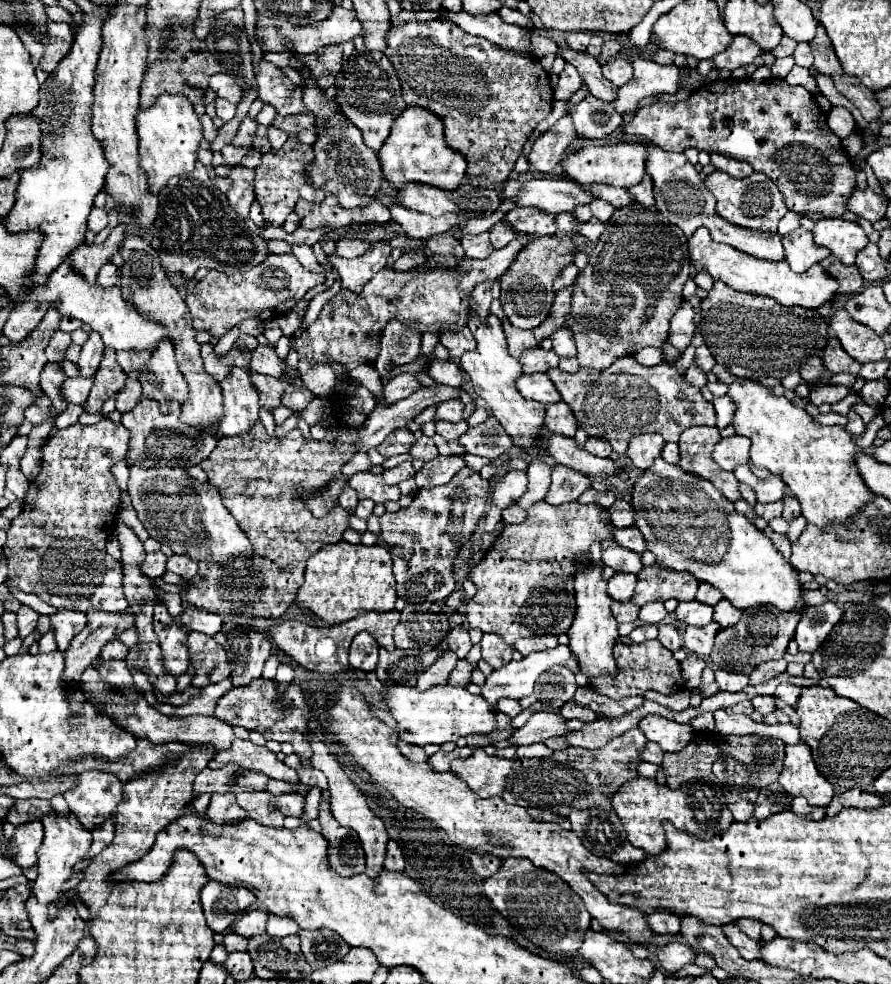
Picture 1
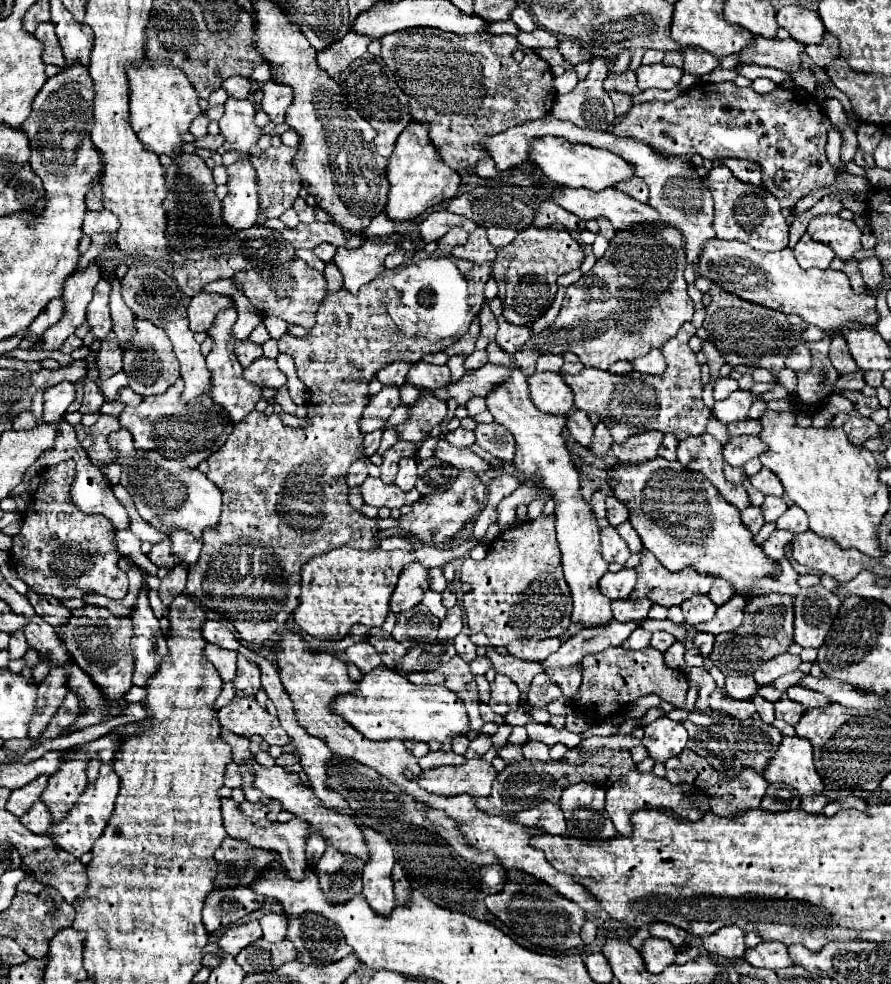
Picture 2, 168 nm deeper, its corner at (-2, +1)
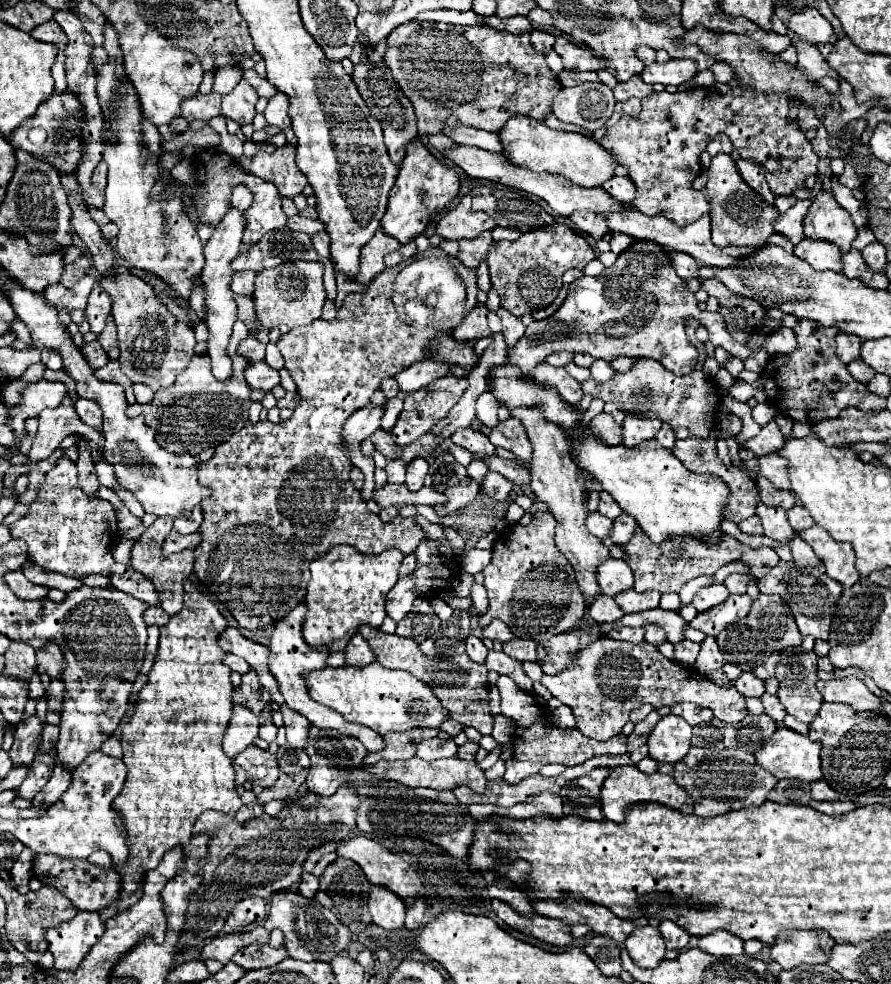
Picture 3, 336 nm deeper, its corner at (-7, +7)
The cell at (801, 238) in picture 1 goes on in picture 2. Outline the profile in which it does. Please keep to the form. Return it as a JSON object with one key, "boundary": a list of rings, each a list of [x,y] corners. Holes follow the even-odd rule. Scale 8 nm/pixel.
{"boundary":[[[802,235],[802,239],[794,247],[794,255],[802,269],[810,269],[810,267],[828,269],[834,259],[834,251],[830,247],[812,241],[808,235]]]}

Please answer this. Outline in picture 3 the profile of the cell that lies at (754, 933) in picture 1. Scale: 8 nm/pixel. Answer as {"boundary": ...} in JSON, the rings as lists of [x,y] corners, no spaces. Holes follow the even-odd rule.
{"boundary":[[[723,929],[713,931],[699,939],[699,949],[703,949],[705,953],[711,953],[711,955],[717,955],[717,957],[741,955],[741,953],[745,953],[743,945],[745,945],[745,941],[741,941],[737,935],[729,935]]]}

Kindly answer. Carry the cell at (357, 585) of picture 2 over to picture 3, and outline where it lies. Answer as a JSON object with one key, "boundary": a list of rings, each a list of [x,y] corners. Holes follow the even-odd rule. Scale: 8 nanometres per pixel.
{"boundary":[[[335,545],[327,555],[315,559],[311,563],[311,581],[305,597],[305,641],[311,647],[329,647],[331,651],[343,651],[361,623],[381,627],[387,615],[387,591],[391,591],[399,579],[403,557],[405,555],[395,549],[387,549],[379,555],[363,555],[357,553],[351,545]]]}

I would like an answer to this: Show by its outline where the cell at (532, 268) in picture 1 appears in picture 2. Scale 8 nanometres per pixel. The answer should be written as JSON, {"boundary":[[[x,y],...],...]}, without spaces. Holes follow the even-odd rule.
{"boundary":[[[530,227],[516,235],[516,239],[496,249],[492,263],[492,277],[498,283],[498,297],[502,299],[504,317],[514,325],[530,325],[552,305],[556,297],[556,279],[582,265],[584,251],[566,229]]]}

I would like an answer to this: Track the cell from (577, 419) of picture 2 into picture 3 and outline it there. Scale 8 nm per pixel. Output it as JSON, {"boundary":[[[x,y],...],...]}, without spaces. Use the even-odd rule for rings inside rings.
{"boundary":[[[599,413],[589,423],[589,431],[595,437],[599,437],[601,441],[605,441],[607,445],[619,445],[621,443],[621,427],[617,427],[615,421],[611,419],[611,415],[607,415],[607,413]]]}

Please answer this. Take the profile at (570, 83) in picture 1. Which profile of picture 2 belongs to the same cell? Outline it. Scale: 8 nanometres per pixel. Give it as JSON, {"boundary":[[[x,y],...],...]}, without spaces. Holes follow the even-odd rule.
{"boundary":[[[538,49],[536,51],[548,65],[564,65],[566,69],[570,69],[570,65],[566,65],[566,61],[562,61],[562,55],[556,49]]]}

